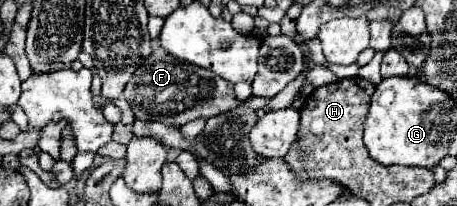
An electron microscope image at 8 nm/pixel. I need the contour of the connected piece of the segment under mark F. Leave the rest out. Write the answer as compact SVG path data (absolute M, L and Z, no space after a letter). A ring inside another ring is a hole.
M160 46L152 50L152 54L138 66L132 80L124 88L124 98L130 102L134 116L140 120L160 120L164 124L184 126L190 120L212 118L216 114L228 112L230 108L238 108L246 100L238 100L234 96L234 86L222 80L218 74L198 68L194 64L182 62Z

